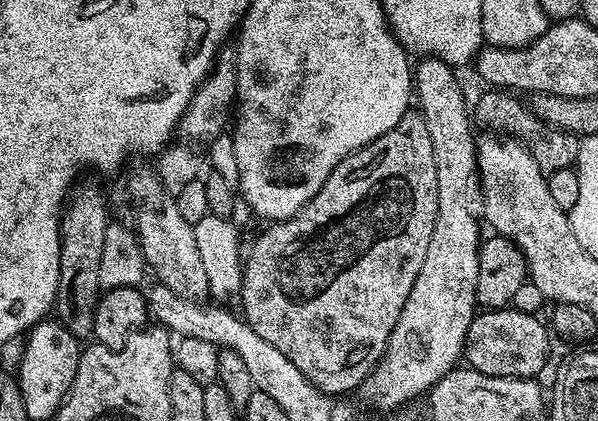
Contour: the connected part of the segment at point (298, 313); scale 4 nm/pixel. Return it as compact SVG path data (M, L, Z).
M407 112L383 136L379 136L371 144L363 149L348 154L344 160L336 166L327 176L323 188L312 200L305 205L295 216L274 221L257 239L253 247L248 247L247 257L243 262L243 275L241 277L241 293L239 303L245 311L243 317L251 328L267 344L275 344L307 380L324 392L334 396L345 396L348 390L353 390L362 385L377 366L377 363L385 357L385 349L389 343L391 332L403 312L403 304L407 304L407 296L411 296L411 288L419 276L419 268L423 268L423 259L427 256L427 244L431 244L431 232L435 232L435 220L439 212L439 192L437 191L437 169L435 168L435 148L431 148L431 132L427 132L425 117L420 112Z

